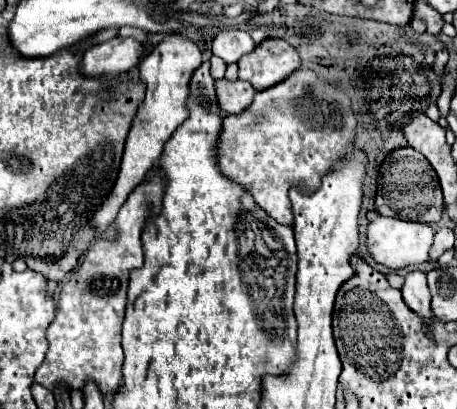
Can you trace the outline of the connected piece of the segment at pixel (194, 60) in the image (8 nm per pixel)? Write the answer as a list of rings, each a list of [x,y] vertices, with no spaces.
[[[168,34],[150,56],[146,56],[138,66],[138,78],[146,84],[146,98],[138,108],[138,114],[134,118],[132,130],[126,138],[124,156],[120,164],[120,174],[114,184],[114,192],[102,202],[102,206],[94,212],[94,226],[96,226],[96,238],[106,232],[106,228],[114,222],[120,206],[126,202],[128,194],[146,178],[146,172],[154,166],[154,162],[160,158],[164,144],[168,142],[170,134],[188,118],[186,110],[186,96],[188,96],[188,82],[194,72],[202,64],[202,50],[196,42],[192,42],[186,34]]]

